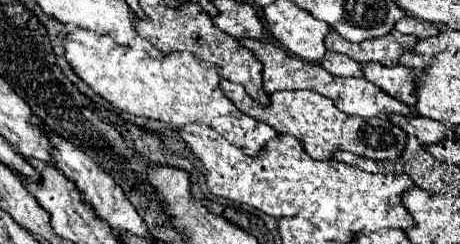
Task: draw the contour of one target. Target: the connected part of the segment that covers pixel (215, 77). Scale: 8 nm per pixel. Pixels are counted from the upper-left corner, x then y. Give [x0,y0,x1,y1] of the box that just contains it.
[62,29,278,155]

